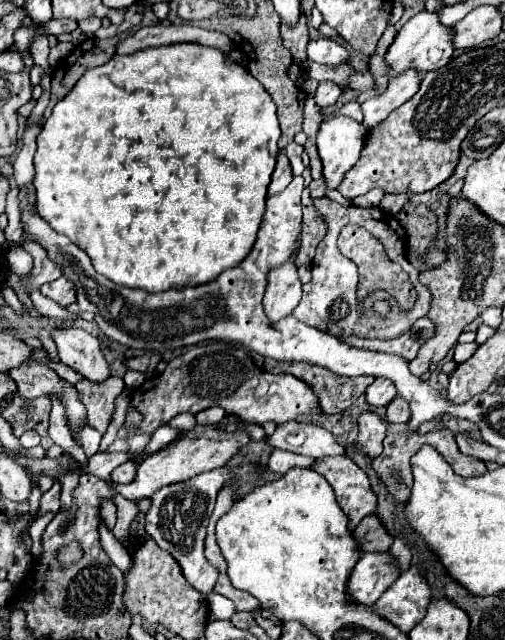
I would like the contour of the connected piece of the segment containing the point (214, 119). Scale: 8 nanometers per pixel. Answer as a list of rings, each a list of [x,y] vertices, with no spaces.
[[[178,42],[160,48],[144,48],[128,56],[114,56],[108,64],[88,70],[68,98],[54,106],[52,116],[44,122],[38,136],[38,148],[34,154],[34,186],[38,192],[38,214],[58,232],[68,236],[76,246],[86,250],[94,268],[116,284],[128,288],[142,288],[146,292],[164,292],[184,284],[204,284],[214,280],[222,270],[236,266],[246,258],[250,246],[256,240],[256,230],[266,206],[266,192],[270,176],[274,172],[278,156],[278,126],[276,104],[262,84],[234,60],[224,56],[222,50],[200,46],[194,42]]]

